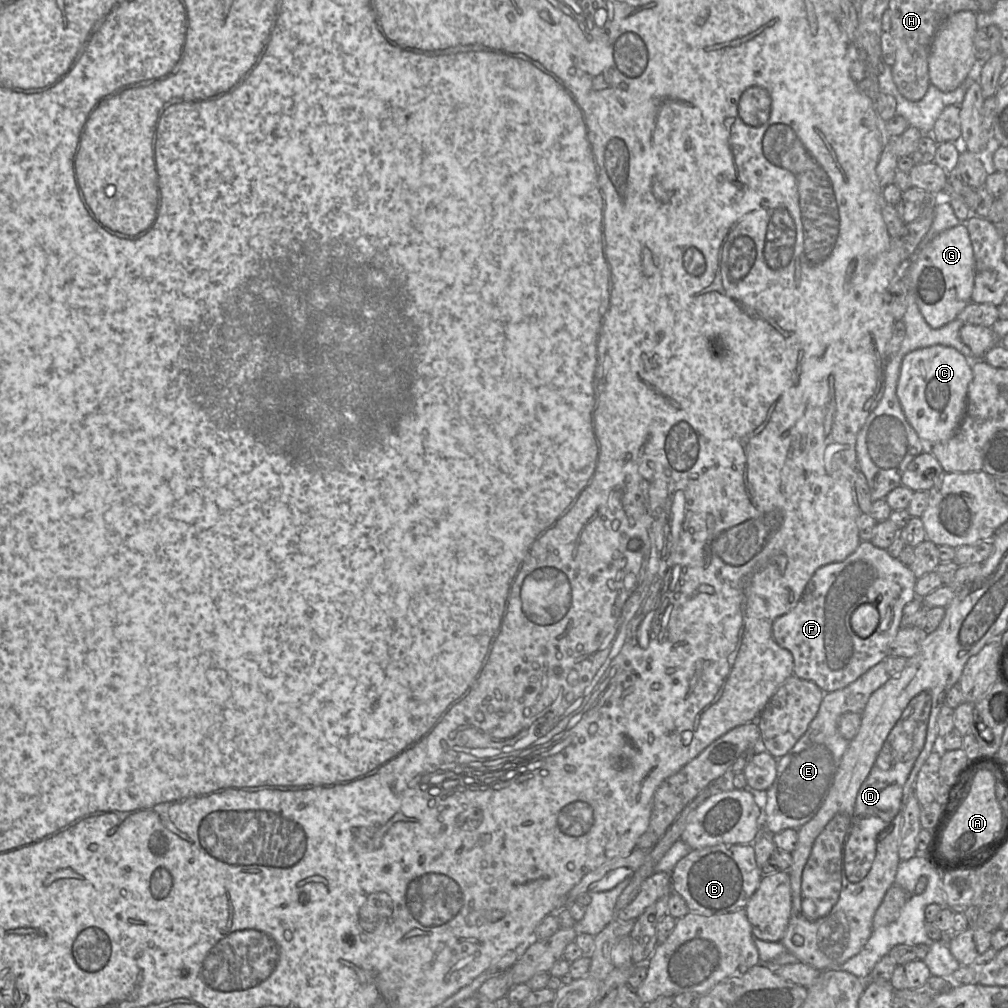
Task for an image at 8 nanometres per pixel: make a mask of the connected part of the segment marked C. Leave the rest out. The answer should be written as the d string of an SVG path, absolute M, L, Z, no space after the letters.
M934 345L904 356L897 397L909 424L927 445L944 442L954 435L966 413L968 386L972 379L971 360L955 348Z

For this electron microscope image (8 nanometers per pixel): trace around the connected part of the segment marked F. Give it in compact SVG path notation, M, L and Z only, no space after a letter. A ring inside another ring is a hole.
M860 541L857 549L846 559L818 568L806 586L797 604L787 613L777 617L772 624L775 641L793 655L795 676L814 682L824 693L842 689L854 682L875 664L888 656L888 647L901 628L901 618L906 604L916 598L917 578L899 559L895 559L870 541ZM863 603L873 603L879 612L879 624L867 638L858 636L852 629L851 616Z

